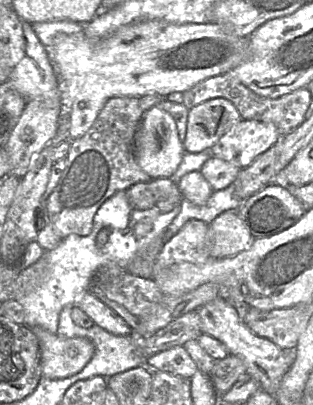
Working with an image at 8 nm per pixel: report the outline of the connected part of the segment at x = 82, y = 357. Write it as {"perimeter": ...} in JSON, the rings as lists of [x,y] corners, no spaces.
{"perimeter":[[[38,326],[30,328],[39,342],[44,378],[59,380],[76,375],[94,355],[95,346],[87,338],[63,338]]]}

